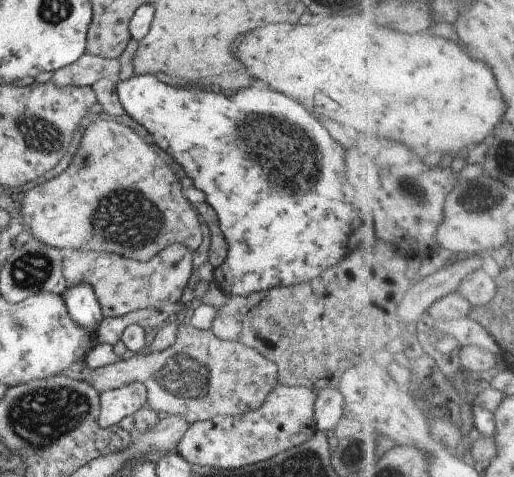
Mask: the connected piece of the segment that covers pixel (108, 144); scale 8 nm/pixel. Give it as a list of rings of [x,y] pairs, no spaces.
[[[104,117],[99,120],[93,121],[90,125],[84,128],[83,137],[79,146],[75,150],[71,164],[67,166],[67,169],[59,174],[57,177],[43,182],[39,186],[35,186],[33,189],[29,190],[23,200],[20,202],[20,214],[21,214],[21,224],[23,224],[24,229],[29,230],[31,233],[31,238],[35,238],[37,242],[45,244],[45,246],[51,246],[51,248],[57,248],[57,250],[63,252],[86,250],[89,252],[109,252],[109,254],[117,254],[117,256],[123,256],[123,258],[133,258],[137,262],[147,262],[151,258],[155,257],[155,254],[161,253],[171,246],[171,244],[183,244],[185,248],[189,251],[194,251],[201,244],[202,232],[199,226],[199,220],[197,214],[193,212],[190,203],[183,197],[182,189],[180,184],[173,174],[173,170],[165,164],[165,160],[157,156],[155,148],[149,146],[147,142],[143,142],[133,130],[123,126],[123,124],[117,124],[113,122],[110,117]]]

